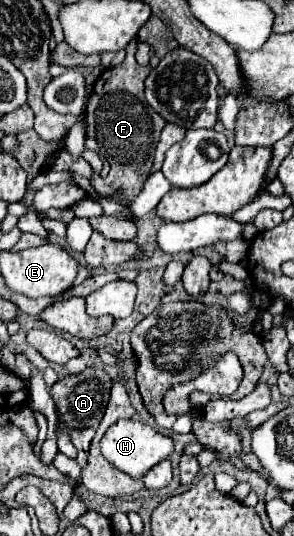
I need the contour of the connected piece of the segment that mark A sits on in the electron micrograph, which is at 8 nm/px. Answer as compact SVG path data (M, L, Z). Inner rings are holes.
M87 368L79 374L69 374L59 378L51 386L51 398L57 404L59 410L59 432L69 434L69 430L83 430L83 428L97 428L107 402L109 402L109 390L111 390L111 378L105 370L101 368Z

